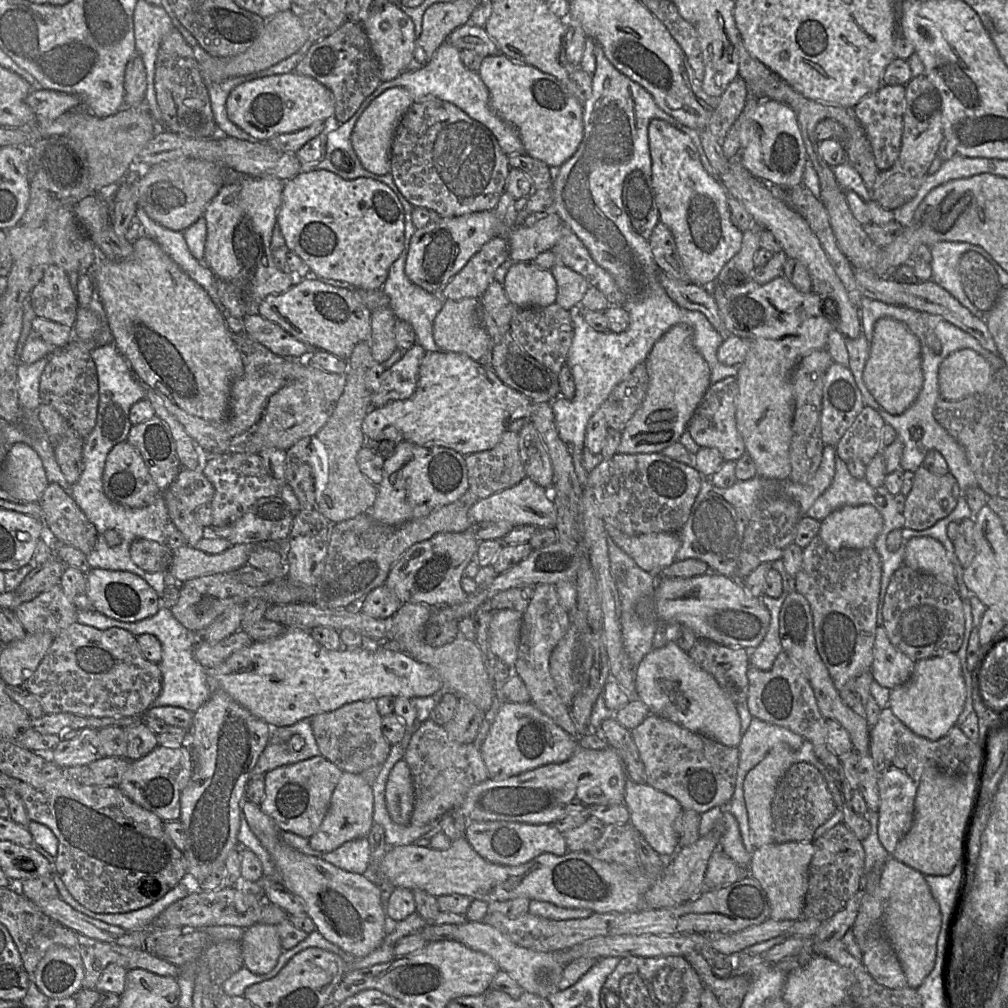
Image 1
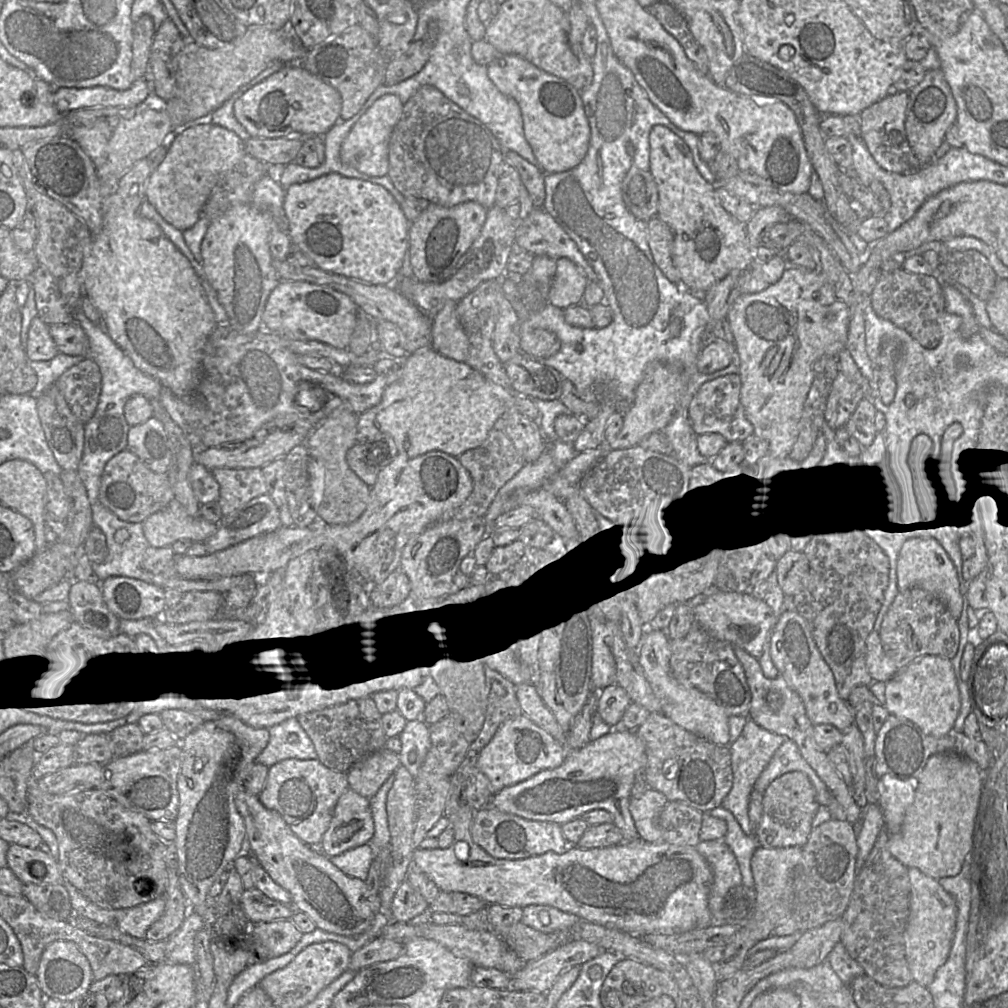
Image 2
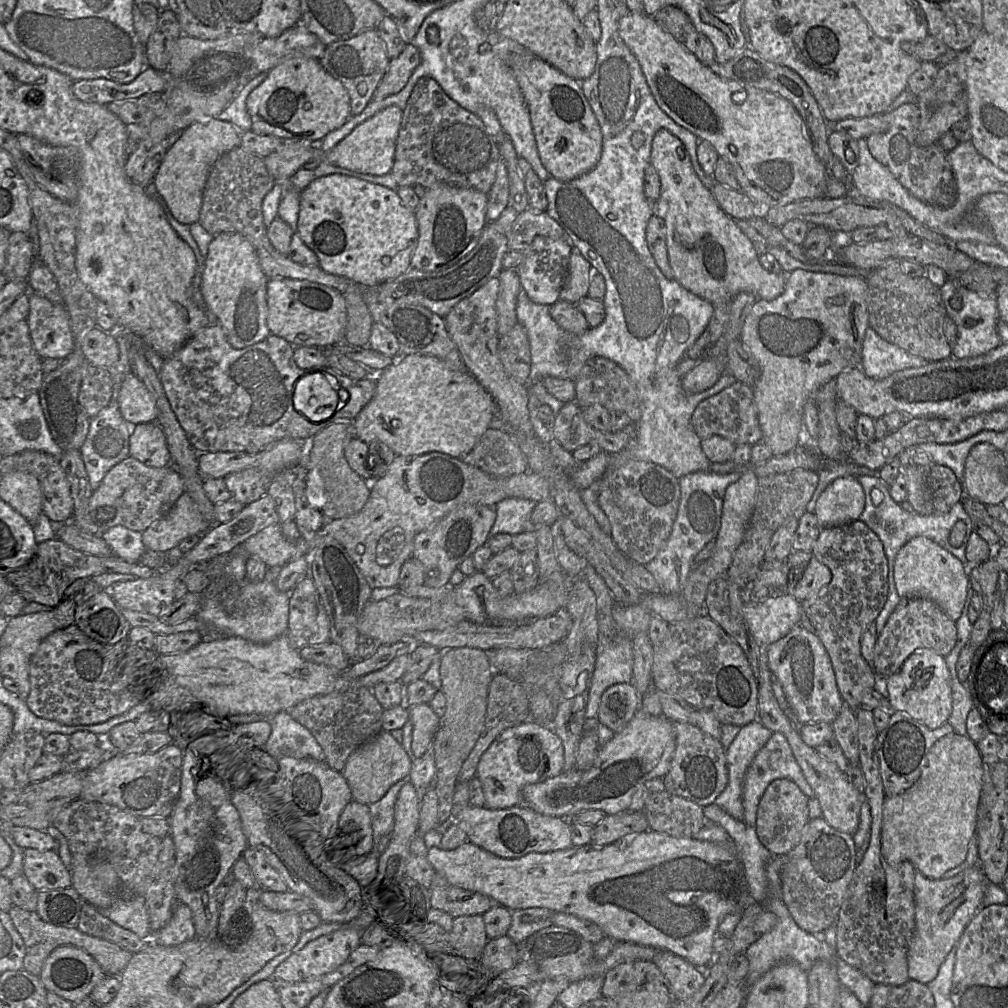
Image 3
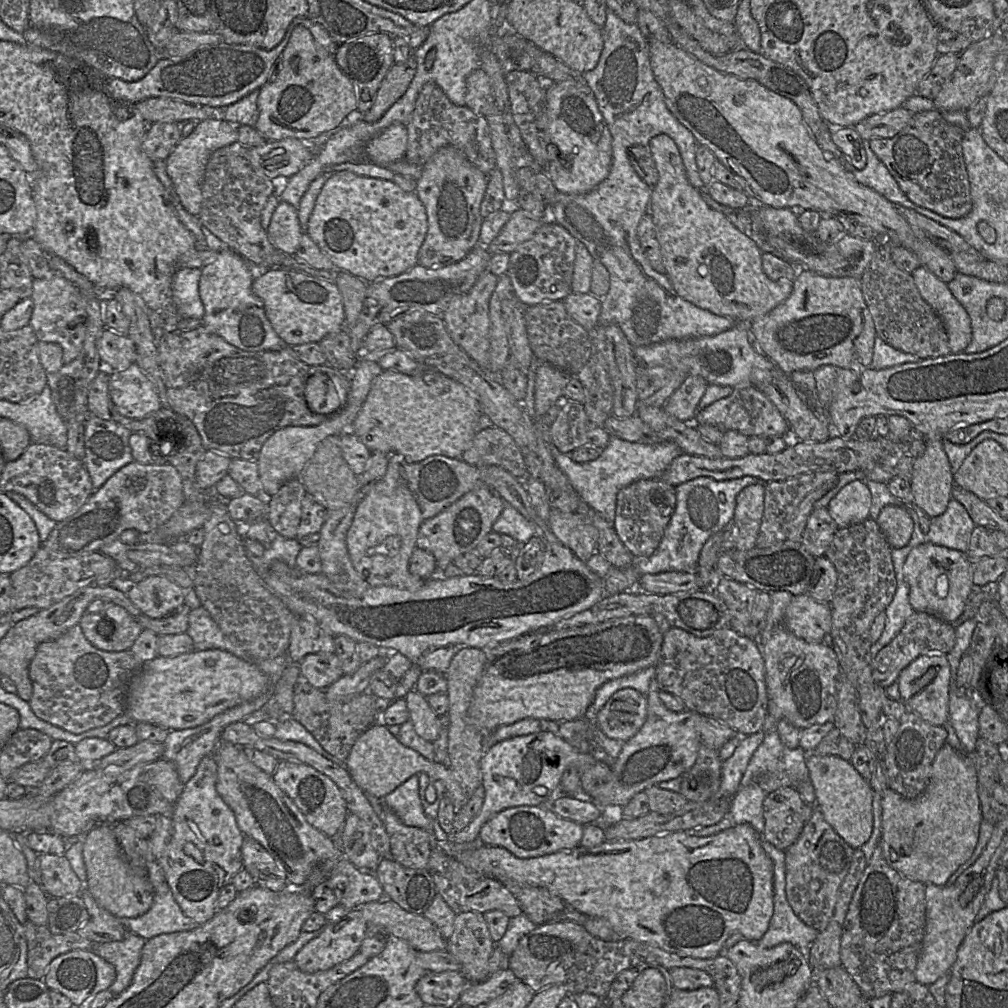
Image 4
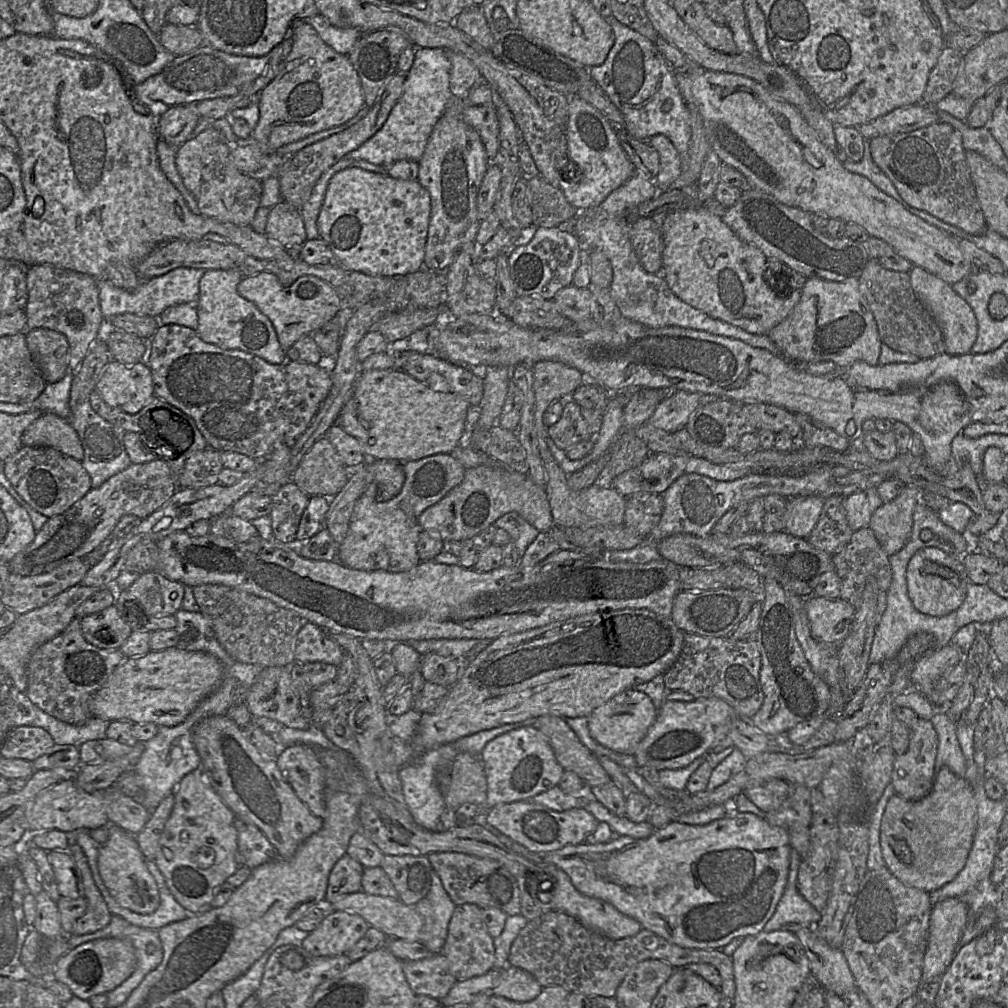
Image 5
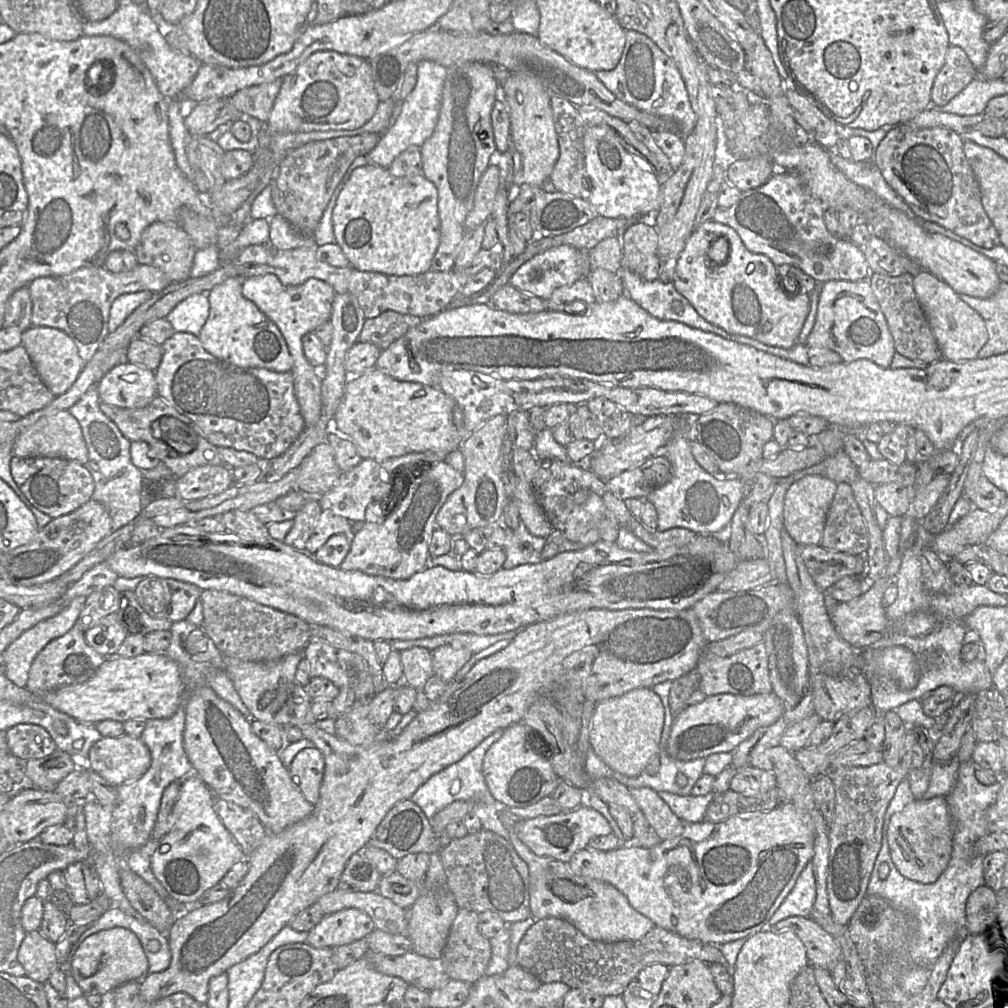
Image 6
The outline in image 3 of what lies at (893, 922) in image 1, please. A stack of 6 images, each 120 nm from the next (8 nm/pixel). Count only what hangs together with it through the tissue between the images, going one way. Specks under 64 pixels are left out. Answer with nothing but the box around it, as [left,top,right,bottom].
[907,862,986,985]

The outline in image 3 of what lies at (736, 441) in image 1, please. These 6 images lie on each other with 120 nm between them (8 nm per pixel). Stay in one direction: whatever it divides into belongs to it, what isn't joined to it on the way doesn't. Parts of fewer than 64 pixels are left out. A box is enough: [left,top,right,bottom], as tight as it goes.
[691,381,763,446]

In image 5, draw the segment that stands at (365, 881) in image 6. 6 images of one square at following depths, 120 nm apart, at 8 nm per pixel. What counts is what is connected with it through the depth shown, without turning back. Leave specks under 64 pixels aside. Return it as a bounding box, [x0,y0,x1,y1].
[324,854,365,905]

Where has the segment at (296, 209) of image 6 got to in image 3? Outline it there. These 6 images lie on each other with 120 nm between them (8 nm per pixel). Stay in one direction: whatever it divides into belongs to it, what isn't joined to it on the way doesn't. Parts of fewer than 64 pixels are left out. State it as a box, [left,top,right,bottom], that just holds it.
[373,44,420,100]

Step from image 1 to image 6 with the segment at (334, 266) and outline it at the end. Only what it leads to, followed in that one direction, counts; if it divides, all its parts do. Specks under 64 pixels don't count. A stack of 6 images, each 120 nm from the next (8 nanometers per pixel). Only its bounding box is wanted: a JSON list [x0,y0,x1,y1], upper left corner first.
[333,162,440,276]

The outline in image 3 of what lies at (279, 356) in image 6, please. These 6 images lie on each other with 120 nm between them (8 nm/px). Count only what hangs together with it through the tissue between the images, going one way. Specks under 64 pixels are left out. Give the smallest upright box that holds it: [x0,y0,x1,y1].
[201,232,271,349]

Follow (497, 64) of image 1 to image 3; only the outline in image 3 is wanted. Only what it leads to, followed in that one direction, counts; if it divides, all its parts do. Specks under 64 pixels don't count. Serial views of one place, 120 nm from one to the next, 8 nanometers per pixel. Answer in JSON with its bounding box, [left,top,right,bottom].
[508,58,603,181]

